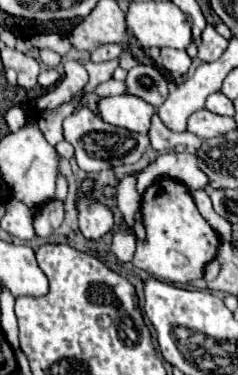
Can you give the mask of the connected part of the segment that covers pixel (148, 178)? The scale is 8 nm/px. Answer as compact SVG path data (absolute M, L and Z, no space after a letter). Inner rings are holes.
M164 153L158 155L152 163L148 163L144 169L136 171L136 191L138 195L144 195L144 191L160 179L160 175L172 175L172 179L180 179L190 191L194 189L206 189L208 177L198 169L194 153Z

